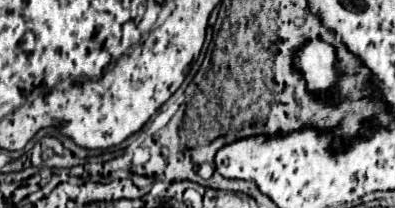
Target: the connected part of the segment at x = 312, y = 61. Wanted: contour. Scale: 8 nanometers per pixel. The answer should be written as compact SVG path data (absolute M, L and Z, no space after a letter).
M309 41L297 53L297 67L315 93L331 89L335 83L335 49L323 41Z

